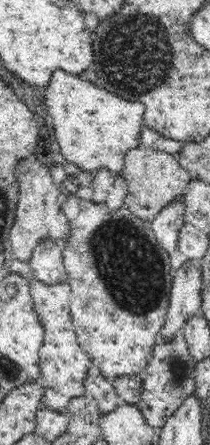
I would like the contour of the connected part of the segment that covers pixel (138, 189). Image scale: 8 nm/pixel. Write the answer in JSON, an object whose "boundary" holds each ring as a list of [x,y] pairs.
{"boundary":[[[143,144],[127,151],[121,176],[125,179],[128,195],[124,199],[124,207],[129,208],[139,219],[152,222],[157,213],[165,205],[184,197],[189,192],[192,176],[181,168],[176,155],[170,154]]]}

